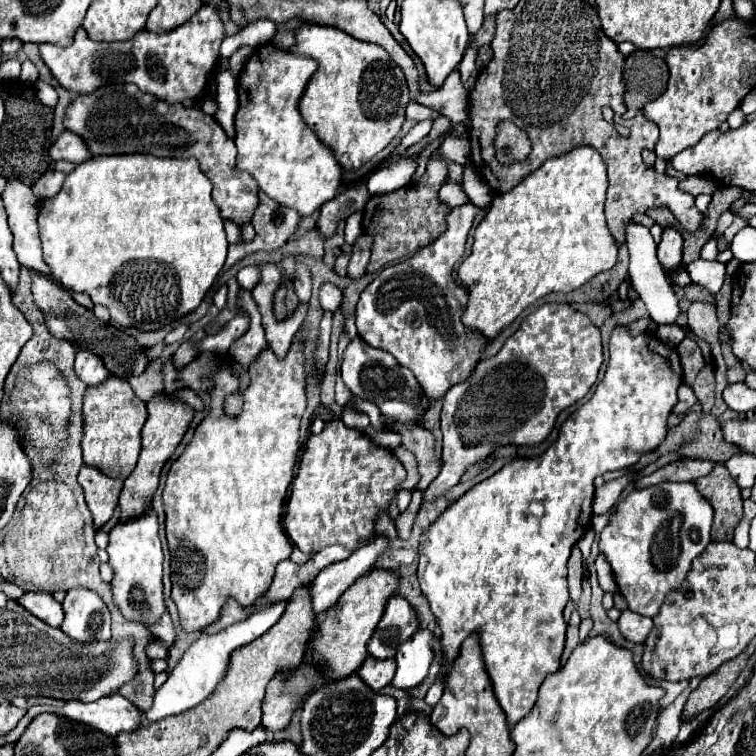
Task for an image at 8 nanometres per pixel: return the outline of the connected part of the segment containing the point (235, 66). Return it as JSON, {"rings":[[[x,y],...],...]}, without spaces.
{"rings":[[[241,47],[239,51],[235,51],[235,53],[229,57],[229,69],[233,71],[233,75],[239,75],[239,73],[243,71],[245,61],[247,61],[247,57],[249,57],[251,53],[253,53],[251,47]]]}

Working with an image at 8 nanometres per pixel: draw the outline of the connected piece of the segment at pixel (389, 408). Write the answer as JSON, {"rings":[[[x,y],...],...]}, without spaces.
{"rings":[[[359,335],[355,339],[351,339],[351,343],[347,345],[347,349],[343,353],[341,375],[353,395],[361,395],[363,399],[369,399],[371,403],[375,403],[381,409],[381,413],[385,417],[391,417],[395,421],[417,423],[417,419],[429,409],[429,399],[423,393],[423,389],[419,387],[415,375],[409,369],[401,367],[391,353],[369,347]]]}

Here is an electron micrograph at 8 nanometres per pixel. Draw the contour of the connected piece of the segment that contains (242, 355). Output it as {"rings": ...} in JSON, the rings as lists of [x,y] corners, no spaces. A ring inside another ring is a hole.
{"rings":[[[239,291],[237,303],[249,311],[251,325],[249,325],[249,331],[245,335],[241,335],[239,339],[233,341],[233,345],[229,347],[229,355],[235,359],[235,363],[239,363],[243,367],[251,367],[257,361],[259,353],[263,353],[269,347],[269,343],[265,339],[261,315],[259,315],[257,303],[253,301],[253,295],[247,291]]]}

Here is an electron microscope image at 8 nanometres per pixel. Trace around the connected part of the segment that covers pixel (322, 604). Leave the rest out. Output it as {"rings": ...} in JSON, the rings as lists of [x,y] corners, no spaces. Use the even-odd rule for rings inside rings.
{"rings":[[[375,537],[369,545],[353,551],[349,559],[343,559],[339,563],[333,563],[325,567],[313,581],[311,585],[311,595],[313,595],[313,609],[319,617],[325,615],[333,603],[337,603],[339,595],[361,575],[369,573],[375,559],[379,553],[387,547],[387,539]]]}

